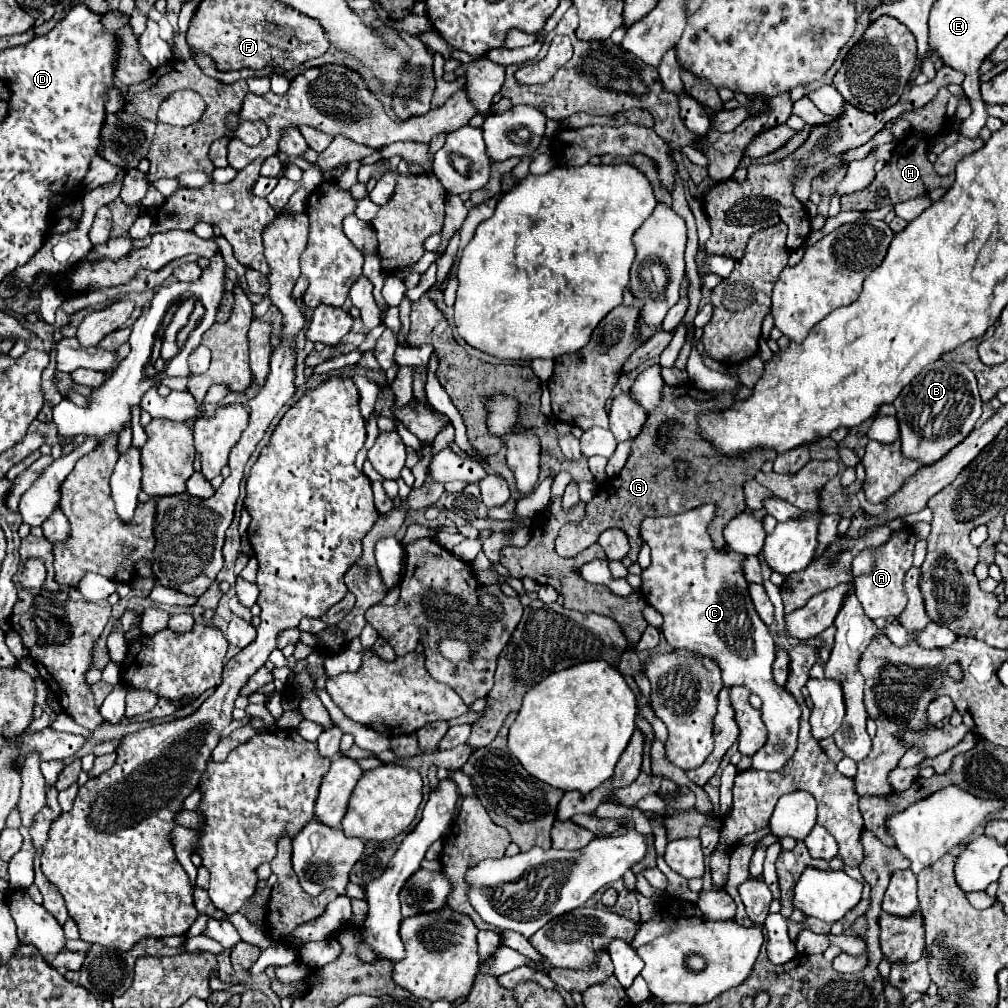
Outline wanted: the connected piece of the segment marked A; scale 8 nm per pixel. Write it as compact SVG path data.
M903 528L901 532L893 532L891 540L885 546L877 548L877 550L865 550L865 552L855 556L855 560L853 560L855 596L859 598L865 614L871 620L899 616L903 612L903 608L907 604L903 578L905 578L905 572L911 568L913 546L915 546L913 530Z

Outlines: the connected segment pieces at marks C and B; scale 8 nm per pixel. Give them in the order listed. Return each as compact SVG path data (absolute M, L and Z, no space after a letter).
M703 504L699 508L693 508L677 516L645 518L641 522L641 538L651 548L651 566L641 574L643 586L639 592L647 604L651 604L655 610L661 612L663 616L661 632L673 648L685 648L699 656L715 658L721 668L725 684L729 686L747 684L751 692L763 700L763 722L768 731L767 744L754 754L751 768L767 772L779 771L797 748L801 708L795 702L795 698L785 688L777 686L773 680L771 666L775 660L775 642L773 642L773 636L769 634L769 628L757 616L753 602L749 598L747 580L743 578L743 572L741 572L741 562L745 556L731 552L727 546L721 552L713 548L711 536L707 532L707 524L713 520L713 516L715 516L715 506Z
M937 360L921 372L923 374L913 384L901 390L893 406L899 416L903 454L921 460L921 464L933 464L975 428L981 416L981 398L977 378L965 364Z

